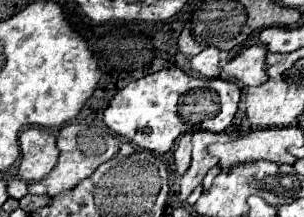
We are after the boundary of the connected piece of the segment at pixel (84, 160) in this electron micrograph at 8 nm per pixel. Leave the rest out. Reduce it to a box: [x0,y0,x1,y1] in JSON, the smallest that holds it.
[29,124,121,196]

